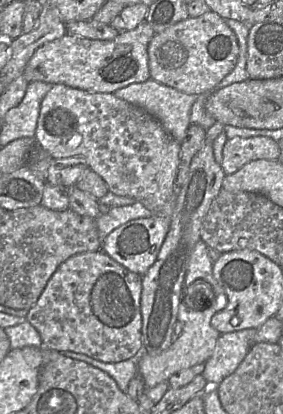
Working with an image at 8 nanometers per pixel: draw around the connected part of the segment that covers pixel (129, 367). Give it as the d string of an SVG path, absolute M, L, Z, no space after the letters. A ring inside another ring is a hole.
M63 351L61 353L65 357L85 362L104 371L115 380L119 389L126 394L128 392L127 389L129 382L139 375L136 358L116 363L105 363L81 353L72 351Z

